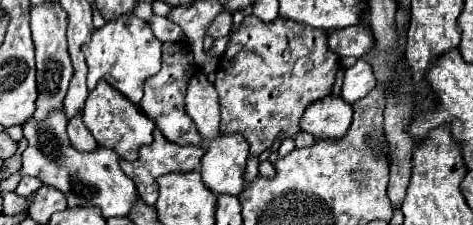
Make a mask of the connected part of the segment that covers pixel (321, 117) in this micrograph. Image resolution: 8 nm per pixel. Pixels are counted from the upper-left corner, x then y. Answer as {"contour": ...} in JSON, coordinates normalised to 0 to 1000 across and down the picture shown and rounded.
{"contour":[[[687,427],[653,462],[636,516],[636,578],[662,596],[666,613],[717,613],[729,604],[742,560],[746,480],[721,427]]]}

